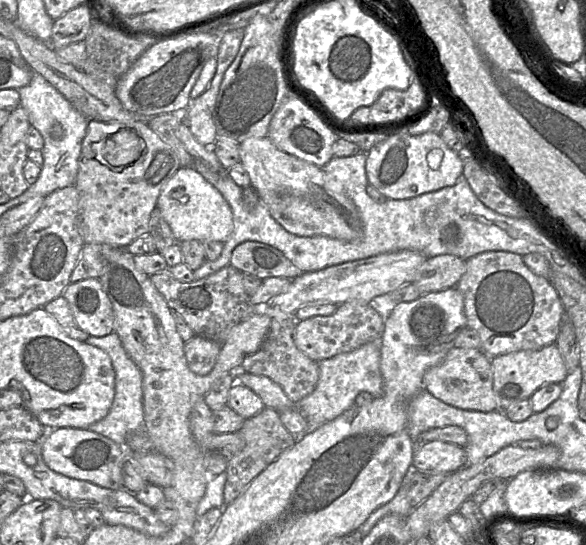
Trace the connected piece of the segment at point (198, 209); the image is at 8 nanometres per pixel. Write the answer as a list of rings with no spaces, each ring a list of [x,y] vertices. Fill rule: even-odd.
[[[192,166],[180,167],[175,172],[162,188],[156,207],[160,209],[178,243],[187,240],[224,243],[234,229],[229,204],[220,192]]]

